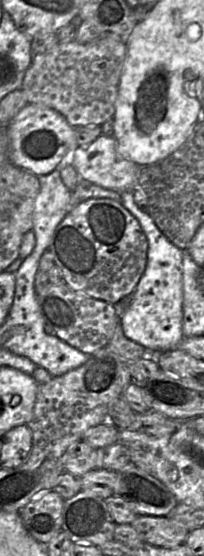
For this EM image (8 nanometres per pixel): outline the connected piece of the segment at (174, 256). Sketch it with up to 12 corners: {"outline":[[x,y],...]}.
{"outline":[[133,191],[120,203],[148,242],[147,264],[120,316],[148,351],[183,339],[183,266]]}

